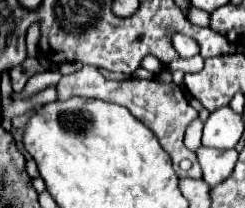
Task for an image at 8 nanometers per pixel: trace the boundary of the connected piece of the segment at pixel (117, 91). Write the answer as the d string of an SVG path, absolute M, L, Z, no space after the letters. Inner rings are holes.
M85 65L83 69L71 73L71 75L63 75L61 81L57 83L57 99L69 99L73 95L83 95L83 97L97 97L97 99L105 99L109 103L117 103L127 107L145 127L149 127L161 147L171 155L173 161L173 169L179 177L193 177L199 179L201 177L201 167L197 163L197 157L193 151L189 151L183 145L183 135L185 129L189 127L189 123L193 123L199 113L187 103L183 91L169 91L169 83L159 83L157 79L125 79L125 81L107 81L101 77L101 73L97 73L97 69L93 65Z

